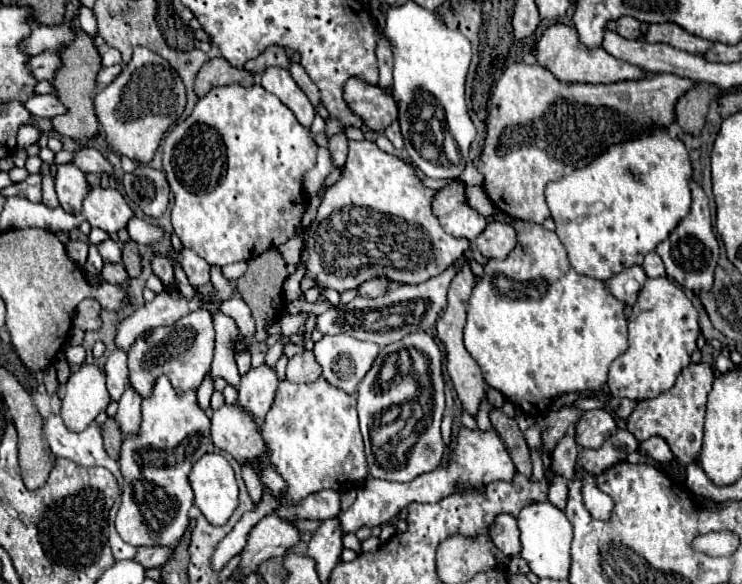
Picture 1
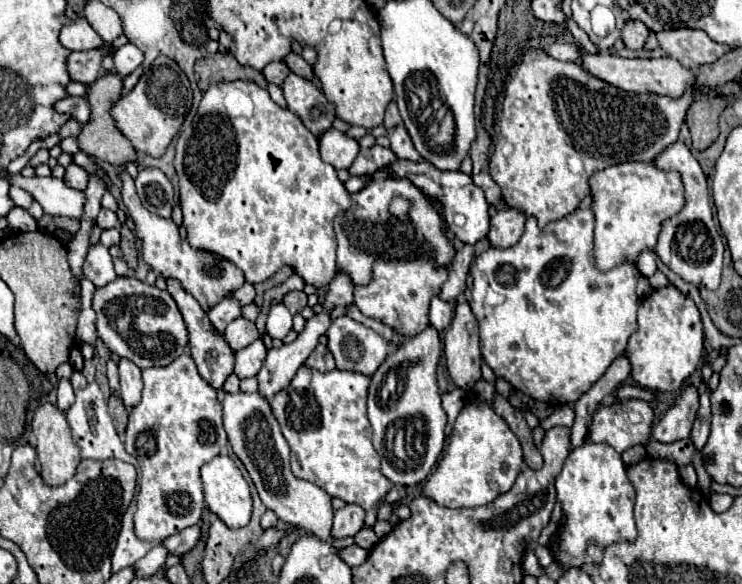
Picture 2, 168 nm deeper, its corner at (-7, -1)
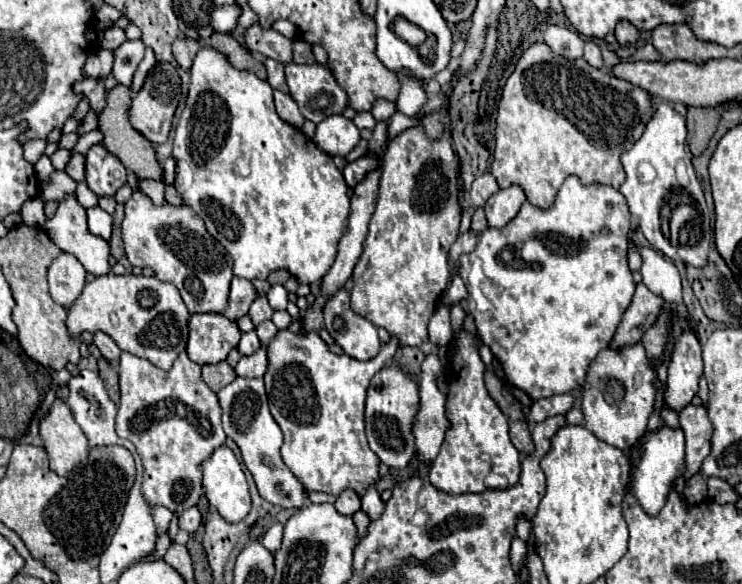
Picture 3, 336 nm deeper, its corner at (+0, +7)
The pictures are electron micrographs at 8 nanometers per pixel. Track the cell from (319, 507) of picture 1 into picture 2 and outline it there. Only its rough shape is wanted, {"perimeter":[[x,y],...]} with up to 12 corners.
{"perimeter":[[227,394],[223,426],[263,504],[327,540],[331,496],[293,476],[265,396]]}

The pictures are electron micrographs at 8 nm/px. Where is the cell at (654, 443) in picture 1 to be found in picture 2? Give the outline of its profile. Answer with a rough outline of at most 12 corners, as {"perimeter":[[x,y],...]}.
{"perimeter":[[689,384],[653,428],[659,442],[689,438],[699,394]]}

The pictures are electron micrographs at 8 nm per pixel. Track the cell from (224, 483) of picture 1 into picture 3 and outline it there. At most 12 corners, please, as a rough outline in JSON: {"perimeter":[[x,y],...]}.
{"perimeter":[[220,446],[200,464],[210,506],[226,522],[250,512],[240,462]]}

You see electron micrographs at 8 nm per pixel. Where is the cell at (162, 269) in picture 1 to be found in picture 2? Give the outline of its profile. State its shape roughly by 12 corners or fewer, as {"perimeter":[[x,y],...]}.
{"perimeter":[[167,280],[189,330],[189,352],[215,388],[233,372],[235,352],[197,300]]}

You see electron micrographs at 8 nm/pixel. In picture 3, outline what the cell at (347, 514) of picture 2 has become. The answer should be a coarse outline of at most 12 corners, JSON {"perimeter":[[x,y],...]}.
{"perimeter":[[342,492],[334,508],[344,516],[360,510],[356,492]]}

